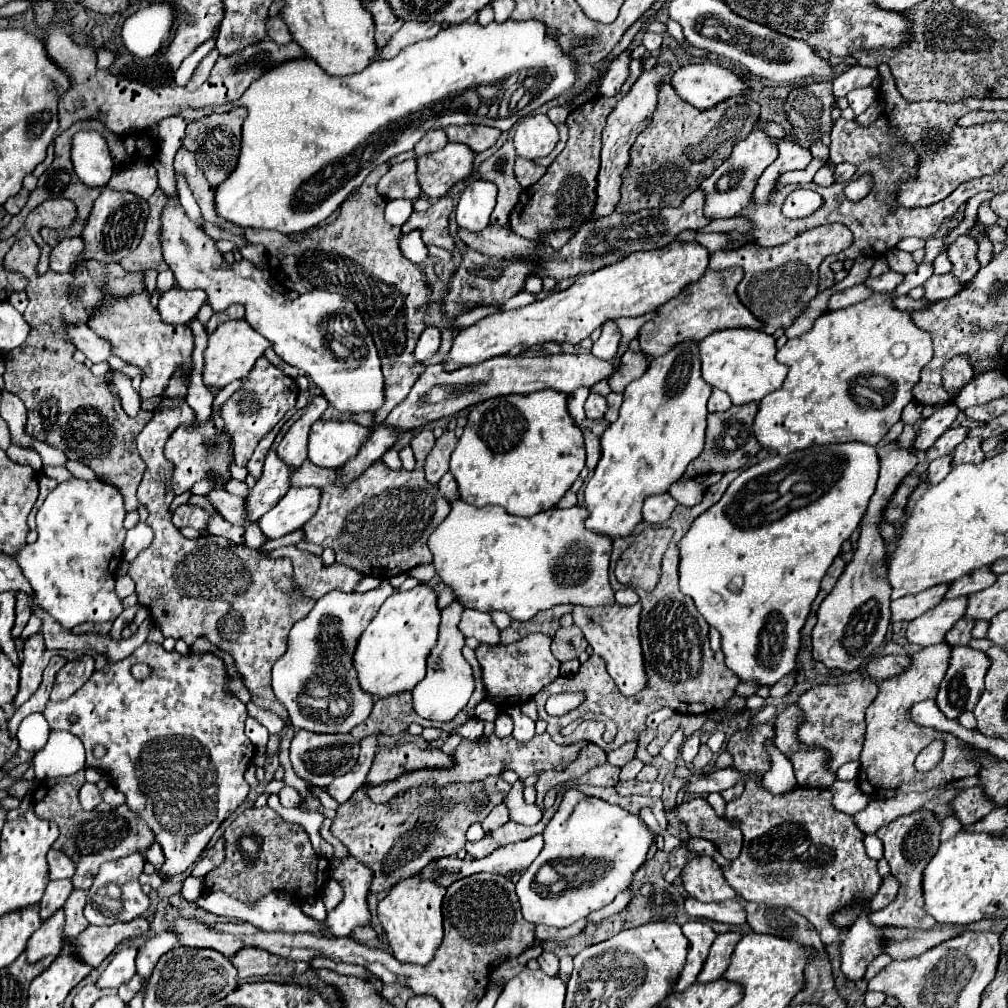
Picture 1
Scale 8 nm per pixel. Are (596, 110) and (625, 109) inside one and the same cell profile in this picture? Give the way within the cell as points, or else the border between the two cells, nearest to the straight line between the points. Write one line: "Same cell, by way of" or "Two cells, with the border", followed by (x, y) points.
Two cells, with the border (595, 190), (600, 167), (602, 132), (605, 128), (607, 117), (615, 109), (615, 105), (629, 93), (635, 81), (642, 75), (642, 72)

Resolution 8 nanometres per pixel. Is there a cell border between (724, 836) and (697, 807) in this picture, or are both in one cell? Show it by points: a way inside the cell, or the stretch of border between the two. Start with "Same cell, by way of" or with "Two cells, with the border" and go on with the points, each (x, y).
Same cell, by way of (712, 820)

